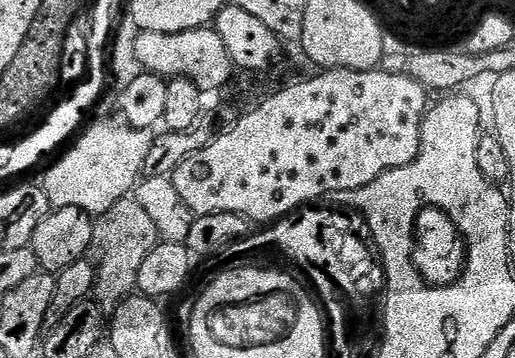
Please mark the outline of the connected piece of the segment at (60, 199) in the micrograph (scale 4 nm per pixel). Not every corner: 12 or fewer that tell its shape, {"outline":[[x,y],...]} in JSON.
{"outline":[[104,121],[45,171],[52,209],[99,215],[136,188],[154,137]]}

